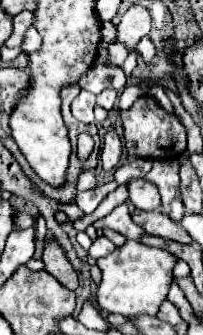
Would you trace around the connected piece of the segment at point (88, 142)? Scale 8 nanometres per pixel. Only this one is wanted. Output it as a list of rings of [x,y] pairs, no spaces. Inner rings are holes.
[[[82,133],[82,135],[78,137],[78,159],[80,159],[80,161],[84,161],[84,159],[88,157],[88,153],[92,151],[92,147],[94,147],[92,137],[90,137],[90,135],[86,135],[86,133]]]

